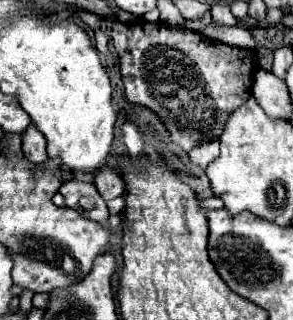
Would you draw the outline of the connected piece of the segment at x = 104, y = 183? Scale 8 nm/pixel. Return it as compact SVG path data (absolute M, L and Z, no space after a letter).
M102 168L98 174L96 174L96 178L94 178L94 186L98 188L98 192L100 192L100 196L108 202L108 200L112 200L112 198L116 198L116 196L122 196L124 194L124 180L122 180L122 176L114 170L114 168Z

